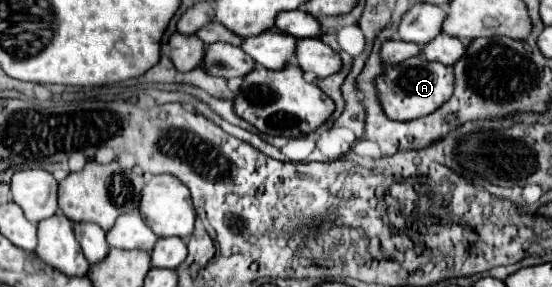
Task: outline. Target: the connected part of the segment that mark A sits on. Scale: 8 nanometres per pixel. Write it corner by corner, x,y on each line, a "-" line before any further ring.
418,55
418,57
406,59
400,65
388,67
376,79
376,87
378,87
378,95
380,95
384,113
390,119
410,121
410,119
418,119
418,117
424,117
428,113
436,111
440,105
444,105
444,101
448,101
448,97
452,97
454,73
452,73
452,67
426,61
422,55

